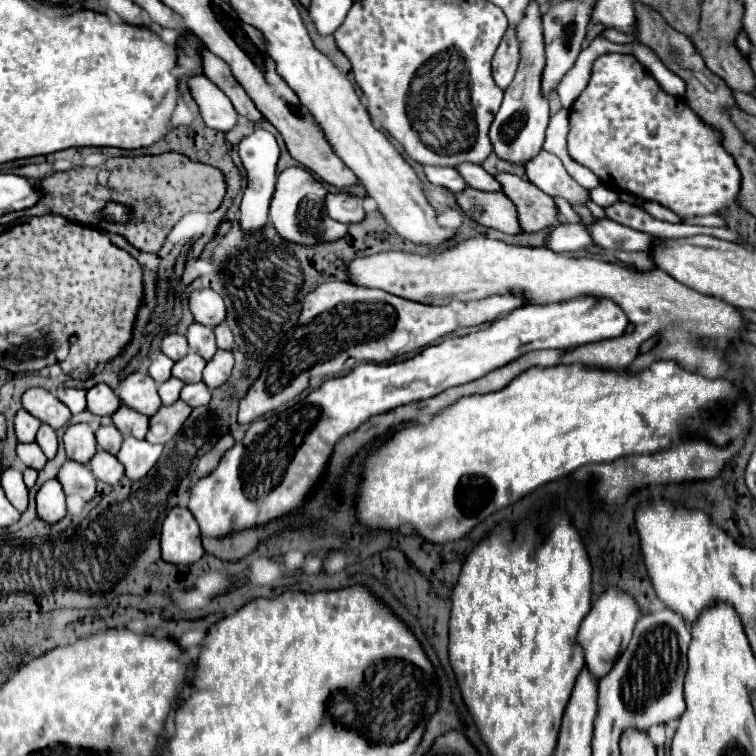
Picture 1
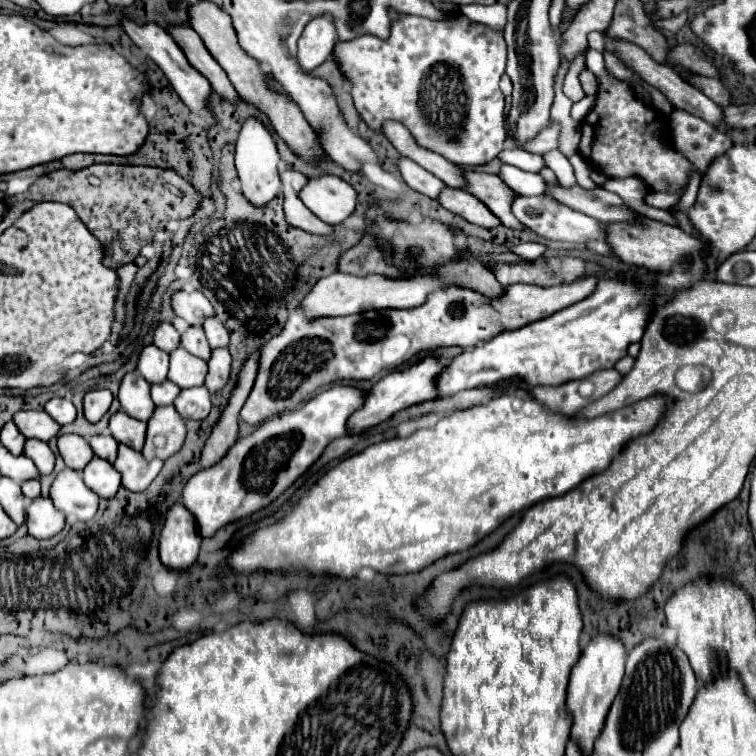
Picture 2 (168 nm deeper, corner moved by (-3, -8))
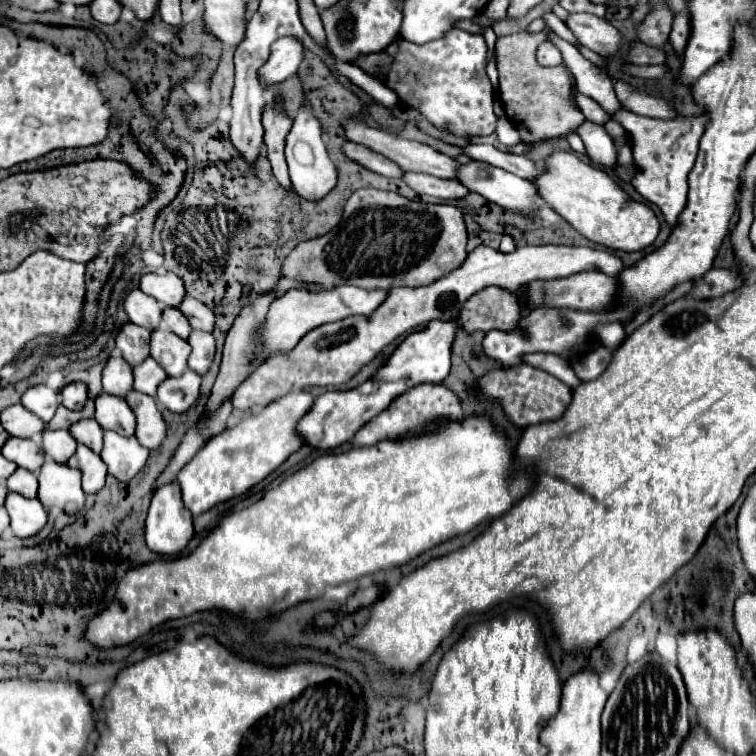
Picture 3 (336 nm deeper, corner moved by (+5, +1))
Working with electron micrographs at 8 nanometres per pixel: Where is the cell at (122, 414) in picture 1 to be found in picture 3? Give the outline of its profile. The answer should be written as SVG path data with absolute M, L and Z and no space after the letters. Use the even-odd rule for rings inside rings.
M102 393L96 399L96 421L106 431L116 431L118 435L132 437L136 431L136 417L128 403L120 397Z

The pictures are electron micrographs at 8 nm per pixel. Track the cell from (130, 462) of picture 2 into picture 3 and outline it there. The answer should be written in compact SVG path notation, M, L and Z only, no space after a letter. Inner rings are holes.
M114 431L104 433L104 449L100 457L108 465L108 473L120 481L130 481L148 459L148 449L142 447L136 437L122 437Z

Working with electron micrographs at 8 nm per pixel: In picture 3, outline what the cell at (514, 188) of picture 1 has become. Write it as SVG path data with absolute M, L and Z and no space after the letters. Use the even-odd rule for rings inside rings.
M346 121L344 125L346 129L346 137L348 141L354 141L354 143L362 143L366 147L370 147L372 151L376 153L382 153L386 155L388 159L392 159L394 163L398 163L404 171L414 171L414 173L428 173L432 177L438 177L438 179L456 179L456 167L460 167L460 163L436 149L432 149L430 145L424 145L424 143L418 143L418 141L408 141L404 137L398 137L394 133L388 133L384 129L376 129L376 127L368 127L366 123L358 123L358 121Z

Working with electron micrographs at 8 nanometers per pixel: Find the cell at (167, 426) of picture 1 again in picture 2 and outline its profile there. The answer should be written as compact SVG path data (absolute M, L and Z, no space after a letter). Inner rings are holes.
M156 406L152 418L148 420L146 444L142 448L142 454L148 460L152 458L166 460L182 448L184 436L186 436L186 422L176 412L176 408Z

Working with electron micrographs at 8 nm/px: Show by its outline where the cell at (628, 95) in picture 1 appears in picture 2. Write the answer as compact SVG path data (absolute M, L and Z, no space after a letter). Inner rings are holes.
M586 50L586 68L598 78L596 106L582 120L580 152L590 162L600 166L610 178L638 176L652 190L676 192L688 184L688 172L694 166L670 144L670 126L664 114L642 104L626 86L612 78L604 68L604 56L598 50Z

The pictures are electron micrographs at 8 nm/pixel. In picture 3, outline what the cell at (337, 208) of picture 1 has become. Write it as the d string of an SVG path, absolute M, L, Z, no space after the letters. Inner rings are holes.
M304 107L296 113L294 125L286 137L286 161L290 169L290 181L296 193L308 201L324 199L324 195L328 195L328 191L332 191L332 187L336 187L338 183L338 171L336 171L336 165L328 157L326 145L322 141L320 123L316 117L308 115Z

